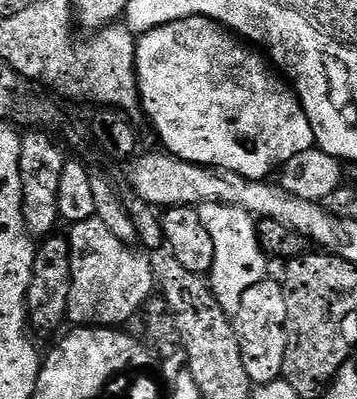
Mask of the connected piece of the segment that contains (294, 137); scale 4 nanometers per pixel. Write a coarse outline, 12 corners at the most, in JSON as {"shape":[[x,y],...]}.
{"shape":[[211,18],[138,35],[166,153],[252,180],[315,146],[294,89]]}

